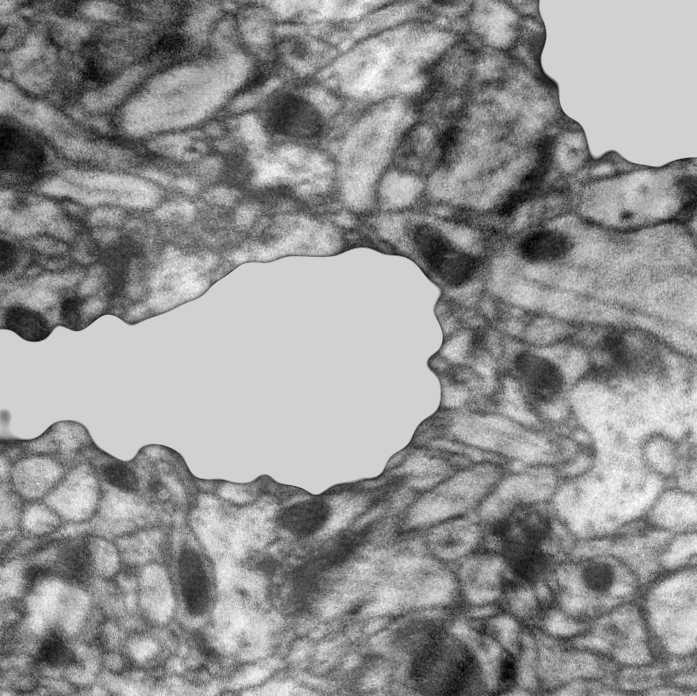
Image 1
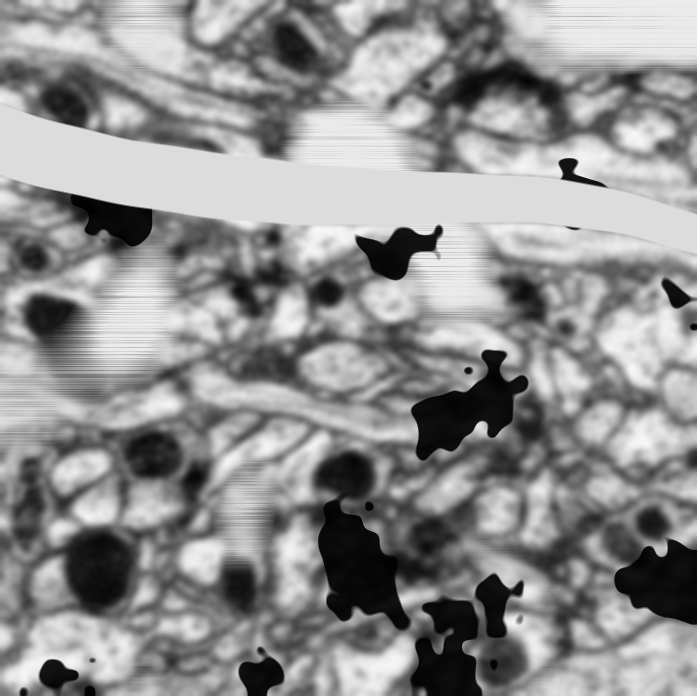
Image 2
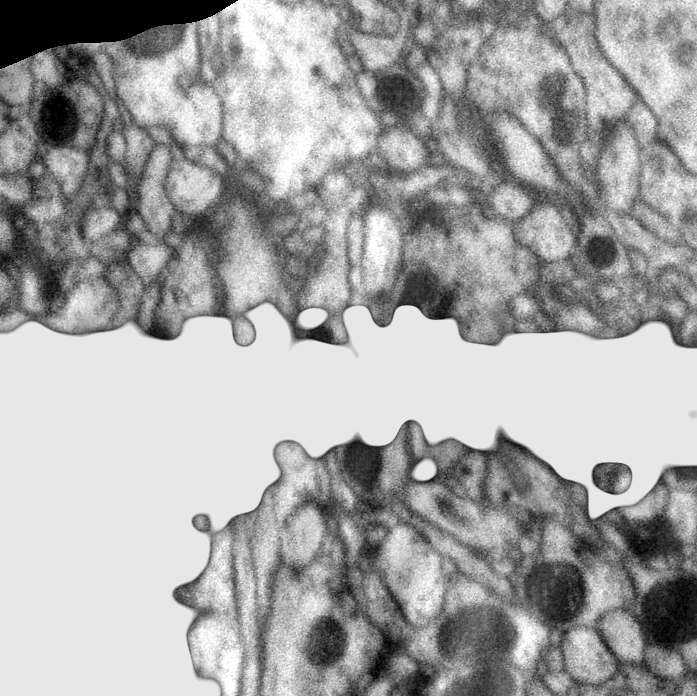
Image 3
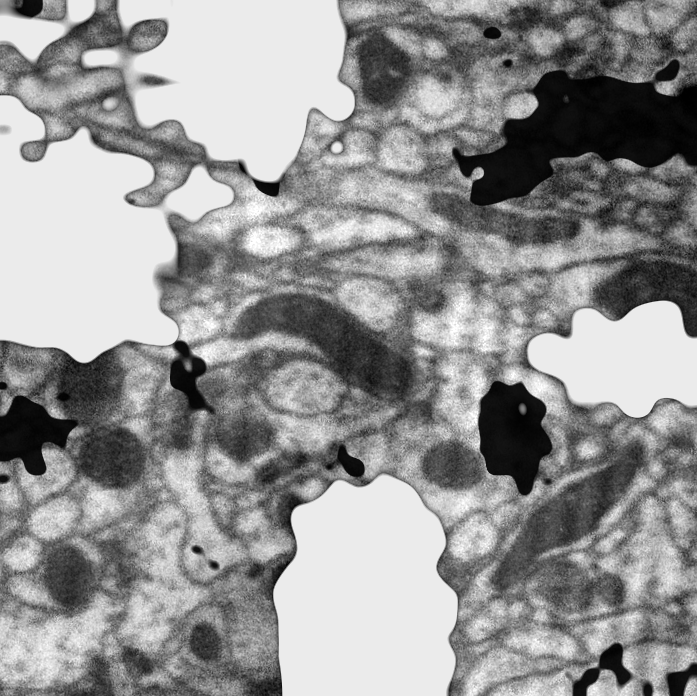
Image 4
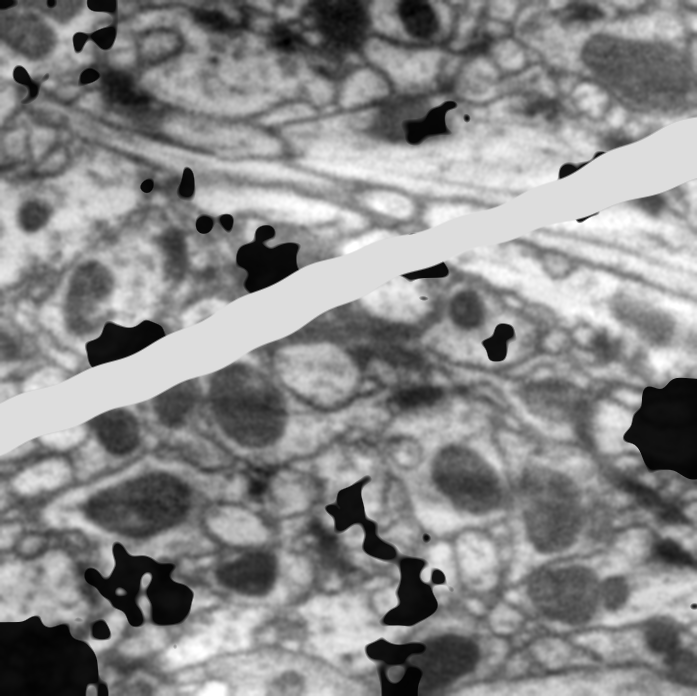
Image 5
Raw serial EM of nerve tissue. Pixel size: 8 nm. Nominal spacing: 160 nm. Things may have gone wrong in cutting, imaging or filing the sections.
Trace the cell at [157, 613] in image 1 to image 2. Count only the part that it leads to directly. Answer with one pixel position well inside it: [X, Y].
[203, 559]

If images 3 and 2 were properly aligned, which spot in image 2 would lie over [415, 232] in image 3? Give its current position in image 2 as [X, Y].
[533, 391]

